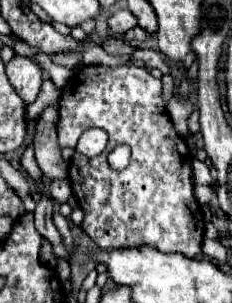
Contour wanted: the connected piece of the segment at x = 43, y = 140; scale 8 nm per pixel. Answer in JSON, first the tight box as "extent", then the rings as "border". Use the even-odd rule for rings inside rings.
{"extent":[33,106,69,180],"border":[[[49,106],[39,116],[35,136],[33,136],[33,150],[35,150],[37,164],[41,172],[51,180],[67,178],[69,172],[69,164],[63,160],[61,148],[57,144],[57,132],[55,132],[57,120],[59,120],[57,106]]]}

